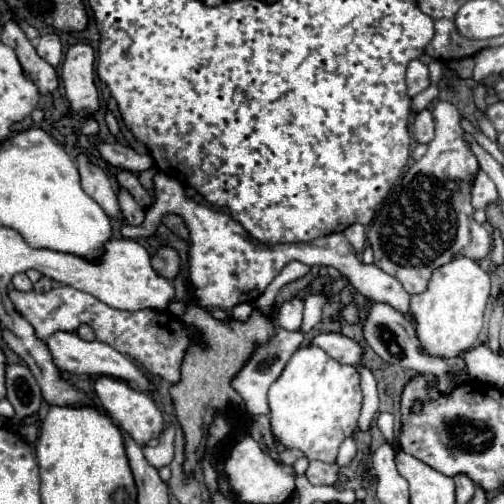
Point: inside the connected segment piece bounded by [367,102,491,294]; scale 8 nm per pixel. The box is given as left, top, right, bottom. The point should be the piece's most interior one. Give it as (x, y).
(427, 220)

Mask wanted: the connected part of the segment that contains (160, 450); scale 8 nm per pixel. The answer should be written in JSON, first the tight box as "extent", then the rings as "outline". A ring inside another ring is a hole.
{"extent":[145,426,175,468],"outline":[[[169,426],[163,430],[163,434],[159,436],[159,444],[157,446],[145,446],[145,458],[149,464],[153,464],[155,468],[167,466],[173,460],[173,436],[175,436],[175,428]]]}

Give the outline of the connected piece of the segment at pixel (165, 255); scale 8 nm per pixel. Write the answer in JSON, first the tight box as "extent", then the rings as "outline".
{"extent":[151,246,181,280],"outline":[[[169,246],[159,248],[157,254],[153,256],[153,262],[151,264],[153,264],[153,270],[159,276],[167,278],[167,280],[175,280],[175,276],[181,270],[181,258],[179,254],[173,248],[169,248]]]}

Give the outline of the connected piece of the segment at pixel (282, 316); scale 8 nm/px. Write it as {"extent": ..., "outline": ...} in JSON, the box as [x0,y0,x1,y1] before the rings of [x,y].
{"extent":[277,298,303,330],"outline":[[[291,298],[279,306],[277,314],[277,326],[285,330],[297,330],[303,320],[303,300]]]}

